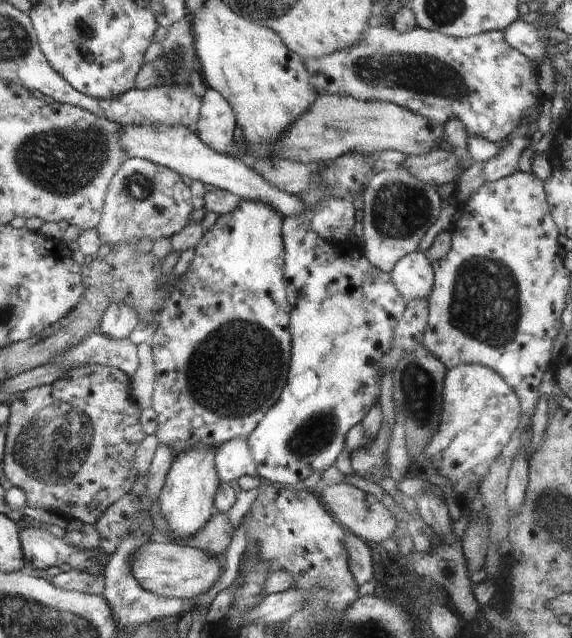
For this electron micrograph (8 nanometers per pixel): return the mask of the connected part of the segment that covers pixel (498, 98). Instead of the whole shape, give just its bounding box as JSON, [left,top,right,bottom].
[305,26,539,144]

